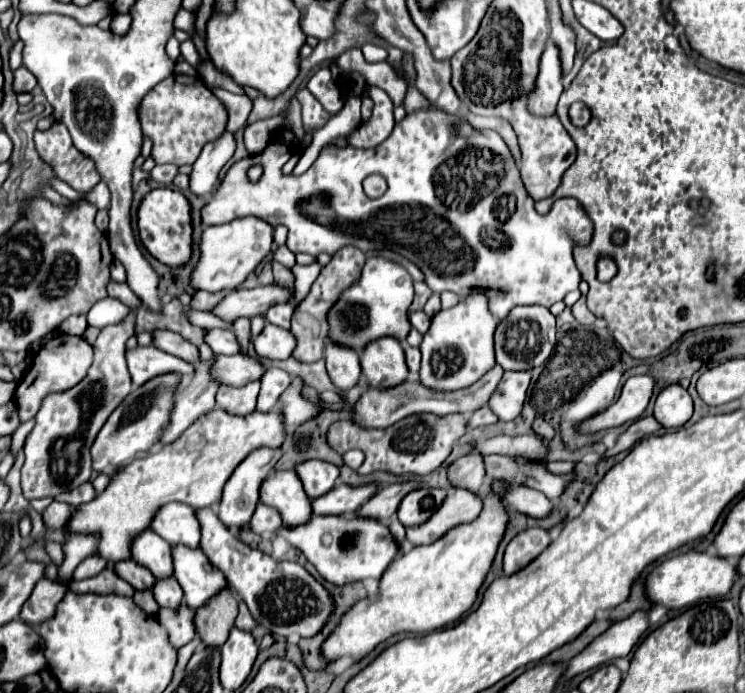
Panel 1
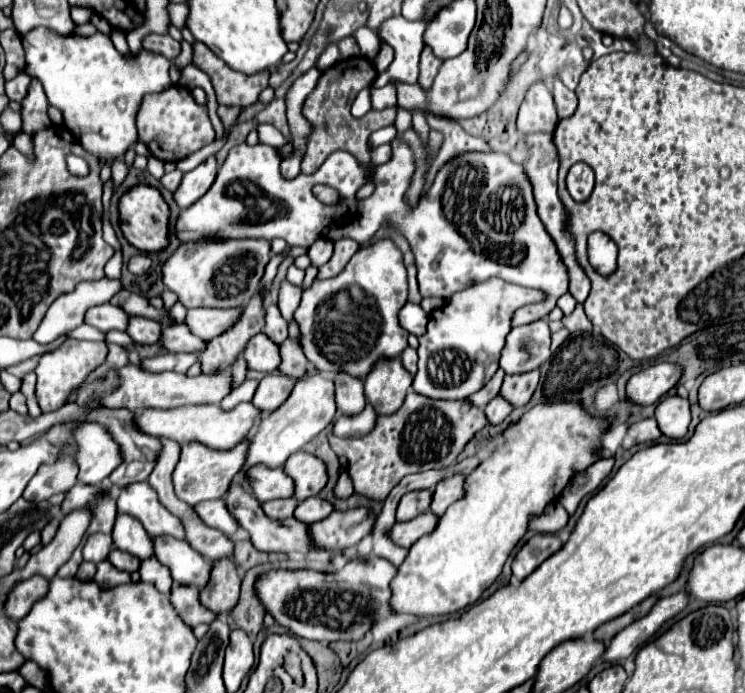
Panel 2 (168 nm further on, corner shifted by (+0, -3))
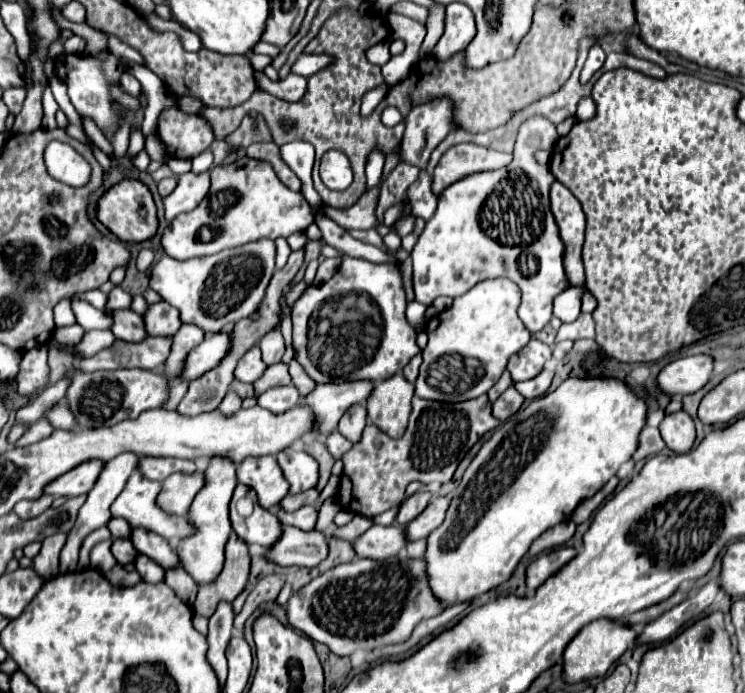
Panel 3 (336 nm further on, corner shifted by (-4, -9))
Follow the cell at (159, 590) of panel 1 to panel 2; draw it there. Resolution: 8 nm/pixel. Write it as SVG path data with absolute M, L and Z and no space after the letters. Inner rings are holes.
M156 558L142 562L140 578L142 578L142 582L156 586L162 594L170 594L170 590L172 590L172 576L170 576L168 568L164 568L164 564L160 564Z

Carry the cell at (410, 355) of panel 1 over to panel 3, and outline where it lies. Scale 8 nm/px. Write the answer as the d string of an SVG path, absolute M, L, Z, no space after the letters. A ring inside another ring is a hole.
M416 354L416 356L408 362L408 366L404 368L404 376L406 376L406 380L408 380L408 382L414 382L414 380L416 380L420 364L422 364L422 356L420 356L420 354Z

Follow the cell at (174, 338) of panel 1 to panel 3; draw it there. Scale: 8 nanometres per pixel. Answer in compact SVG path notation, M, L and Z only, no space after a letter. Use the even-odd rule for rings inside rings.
M106 310L106 312L112 316L110 330L118 340L140 342L146 338L140 314L132 312L132 310Z

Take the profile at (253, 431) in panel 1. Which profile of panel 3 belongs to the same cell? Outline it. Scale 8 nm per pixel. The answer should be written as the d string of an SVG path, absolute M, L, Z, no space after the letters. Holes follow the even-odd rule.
M198 470L196 474L184 476L184 474L172 474L162 482L160 490L160 508L166 514L186 516L188 506L192 504L192 498L198 494L200 486L204 484L204 476Z

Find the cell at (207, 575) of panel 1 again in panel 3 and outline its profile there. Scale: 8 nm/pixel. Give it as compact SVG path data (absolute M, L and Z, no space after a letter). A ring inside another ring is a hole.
M132 528L130 536L132 536L130 540L132 540L134 548L138 552L146 554L148 558L152 558L154 562L158 562L162 568L180 564L178 558L176 558L176 552L172 550L172 546L164 538L160 538L158 534L154 534L150 530L144 530L144 528Z

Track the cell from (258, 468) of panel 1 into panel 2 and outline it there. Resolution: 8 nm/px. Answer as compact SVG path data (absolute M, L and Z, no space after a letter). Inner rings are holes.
M310 374L296 382L288 400L274 410L272 414L264 414L262 422L252 436L246 464L236 476L236 484L248 484L248 470L256 464L264 464L268 468L280 468L294 452L302 450L318 432L322 432L336 416L334 402L334 382L322 374Z

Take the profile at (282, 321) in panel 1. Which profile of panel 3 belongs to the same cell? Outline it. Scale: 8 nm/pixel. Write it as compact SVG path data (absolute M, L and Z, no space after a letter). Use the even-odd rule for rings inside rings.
M274 330L272 334L266 334L260 340L260 350L262 350L262 360L266 366L272 366L276 362L280 362L280 358L284 356L284 338L280 334L280 330Z

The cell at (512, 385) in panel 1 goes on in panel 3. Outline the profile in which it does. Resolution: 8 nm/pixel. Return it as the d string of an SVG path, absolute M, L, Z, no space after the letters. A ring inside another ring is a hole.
M544 368L536 378L532 380L524 380L524 382L516 382L516 390L520 390L520 394L524 394L524 398L528 400L534 400L542 394L546 394L550 382L552 382L552 376L554 376L554 370L550 368Z

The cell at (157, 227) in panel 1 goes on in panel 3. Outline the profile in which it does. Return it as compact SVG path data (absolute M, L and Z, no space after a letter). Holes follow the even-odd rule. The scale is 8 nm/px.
M124 178L118 184L114 184L112 188L108 188L98 204L96 204L96 218L112 232L116 234L122 242L144 242L148 238L152 238L156 234L158 228L158 220L156 220L156 206L152 200L150 190L140 182L140 180L130 180ZM138 208L146 208L146 214L140 216Z

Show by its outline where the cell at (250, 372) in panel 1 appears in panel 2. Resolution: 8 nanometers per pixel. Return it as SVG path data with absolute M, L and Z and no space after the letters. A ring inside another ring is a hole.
M128 364L120 368L120 376L124 376L124 384L120 386L120 392L112 392L112 396L108 396L108 408L124 406L136 412L142 408L178 408L178 406L192 406L192 404L220 404L220 400L232 392L230 370L214 370L214 372L190 378L178 372L150 374L150 372L144 372L136 364Z

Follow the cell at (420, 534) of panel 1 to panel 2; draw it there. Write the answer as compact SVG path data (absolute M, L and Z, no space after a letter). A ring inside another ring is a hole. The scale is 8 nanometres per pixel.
M424 512L420 516L416 516L416 520L408 520L408 522L396 522L394 528L390 530L390 536L394 540L394 544L402 546L402 548L410 548L416 540L420 540L422 536L428 536L428 532L432 532L438 524L440 516L436 516L434 512Z

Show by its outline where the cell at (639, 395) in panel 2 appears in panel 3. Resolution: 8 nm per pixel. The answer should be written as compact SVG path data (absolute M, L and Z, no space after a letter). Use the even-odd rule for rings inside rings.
M708 354L686 356L670 362L658 376L660 388L674 396L674 394L692 394L706 386L714 370L714 358Z

